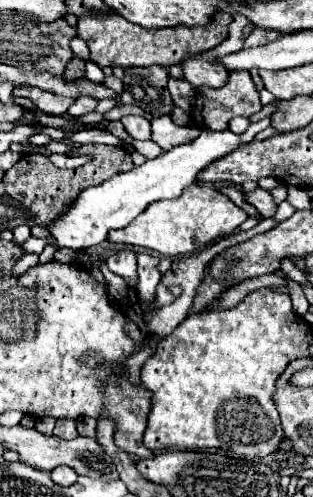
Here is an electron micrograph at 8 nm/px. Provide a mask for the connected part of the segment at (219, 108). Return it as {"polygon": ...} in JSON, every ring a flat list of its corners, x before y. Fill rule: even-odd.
{"polygon":[[230,72,228,84,224,88,198,88,196,90,196,102,192,110,192,122,202,130,224,130,228,128,228,122,234,116,252,116,262,108,258,90,250,78,248,72]]}

